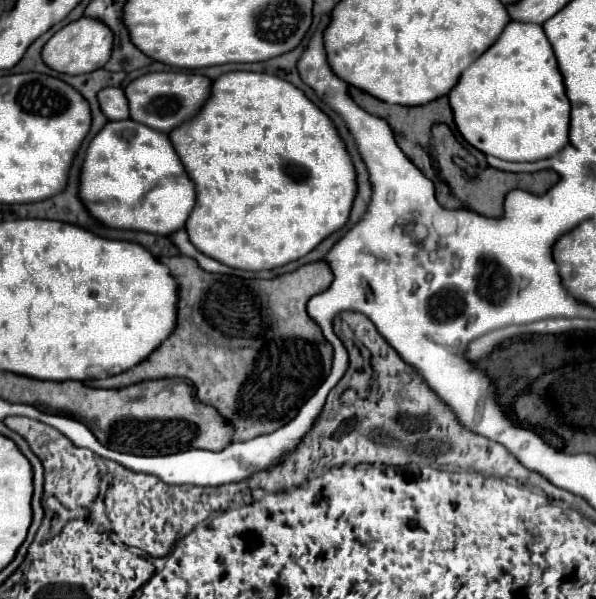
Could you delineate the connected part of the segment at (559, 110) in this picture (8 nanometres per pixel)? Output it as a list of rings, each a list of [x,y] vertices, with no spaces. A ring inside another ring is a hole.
[[[510,21],[496,43],[492,43],[492,47],[486,49],[480,59],[474,59],[474,63],[462,71],[462,79],[458,79],[454,89],[450,89],[448,101],[458,131],[484,155],[494,155],[504,161],[538,161],[556,155],[568,145],[570,103],[542,25]]]

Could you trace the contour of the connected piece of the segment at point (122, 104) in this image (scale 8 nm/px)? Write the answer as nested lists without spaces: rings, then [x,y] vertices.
[[[106,87],[98,93],[98,103],[102,113],[106,115],[108,121],[120,121],[120,119],[128,119],[128,101],[124,95],[124,89],[120,87]]]

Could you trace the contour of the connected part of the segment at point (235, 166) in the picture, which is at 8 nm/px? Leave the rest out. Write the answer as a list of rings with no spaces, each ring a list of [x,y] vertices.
[[[250,71],[224,73],[218,79],[214,79],[212,91],[210,91],[210,101],[206,101],[202,105],[202,111],[198,111],[198,115],[194,115],[194,119],[190,119],[190,123],[182,123],[182,127],[176,127],[168,135],[170,135],[170,143],[174,145],[190,181],[196,187],[196,205],[190,211],[190,217],[186,221],[186,233],[188,233],[192,245],[200,253],[204,253],[228,267],[244,269],[244,271],[262,271],[262,269],[282,267],[290,261],[304,257],[306,253],[310,253],[326,235],[340,229],[348,221],[348,215],[352,209],[352,197],[356,195],[356,173],[354,173],[352,161],[346,153],[346,147],[344,147],[342,139],[338,137],[332,121],[300,89],[296,89],[292,83],[288,83],[284,79],[278,79],[278,77],[266,75],[266,73],[250,73]]]

